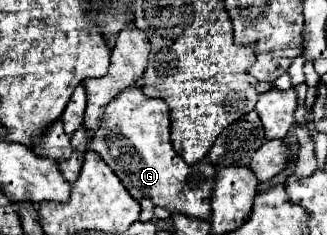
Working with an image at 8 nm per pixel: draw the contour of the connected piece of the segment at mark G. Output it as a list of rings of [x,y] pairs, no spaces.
[[[132,85],[130,89],[124,89],[106,105],[100,127],[94,131],[88,149],[96,151],[106,165],[118,175],[118,179],[124,183],[128,193],[134,199],[150,197],[154,205],[166,207],[172,213],[184,213],[188,217],[208,219],[210,217],[210,197],[212,197],[212,183],[214,183],[214,167],[210,163],[196,163],[192,167],[186,165],[186,161],[174,151],[170,141],[170,111],[168,105],[160,97],[146,97],[140,85]]]

